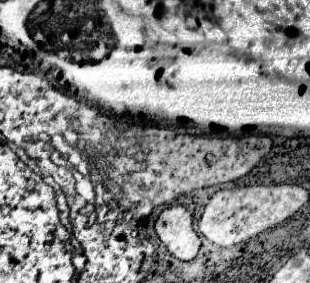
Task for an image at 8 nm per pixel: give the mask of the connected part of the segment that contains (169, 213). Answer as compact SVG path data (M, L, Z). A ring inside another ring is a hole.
M182 205L168 207L156 221L156 233L168 251L182 259L192 261L200 251L200 237L192 225L192 213Z

